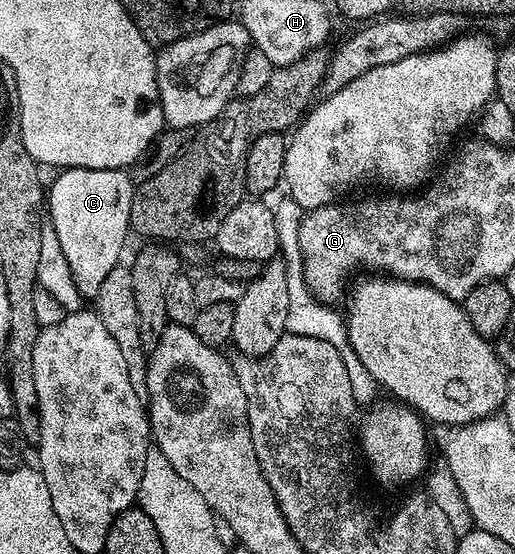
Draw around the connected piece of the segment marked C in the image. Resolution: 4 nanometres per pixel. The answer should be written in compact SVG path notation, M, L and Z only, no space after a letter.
M82 167L66 168L62 170L58 175L60 175L47 189L46 198L46 208L47 215L49 218L49 223L54 227L57 239L59 239L60 249L62 250L65 259L69 265L71 273L75 271L81 271L81 275L85 275L85 283L97 283L97 277L93 275L93 271L105 271L108 275L111 269L120 264L121 253L125 245L125 239L127 233L130 234L130 211L131 211L131 201L133 200L133 193L135 190L135 183L132 176L122 168L117 168L115 170L87 170Z

